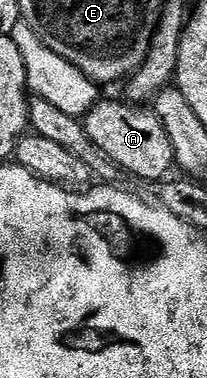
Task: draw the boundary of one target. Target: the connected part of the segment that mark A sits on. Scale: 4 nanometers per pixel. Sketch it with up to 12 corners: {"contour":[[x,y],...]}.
{"contour":[[117,99],[82,122],[121,172],[163,180],[170,137],[155,110]]}

